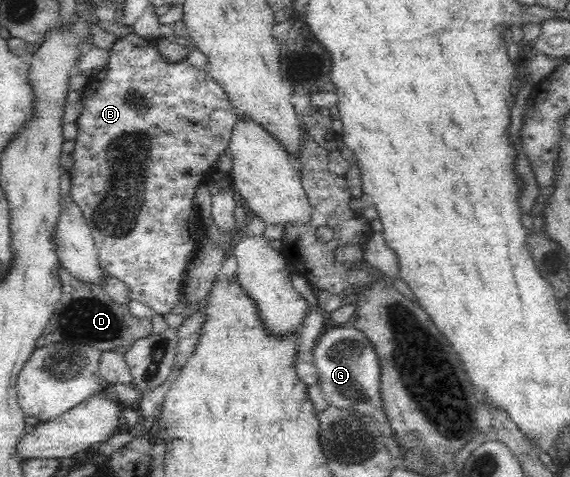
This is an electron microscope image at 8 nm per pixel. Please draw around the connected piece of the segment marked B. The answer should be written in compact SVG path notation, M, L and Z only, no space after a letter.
M136 34L122 37L109 50L108 62L99 70L87 77L86 85L82 90L83 110L76 119L78 125L75 148L72 152L75 161L71 171L70 197L79 206L84 215L86 224L91 229L100 266L106 273L125 283L130 291L130 299L149 305L155 313L165 315L177 307L182 294L182 281L190 261L195 257L199 242L204 236L204 222L200 211L194 204L194 197L198 187L209 183L217 172L217 160L231 143L232 129L236 124L236 115L231 106L226 91L206 72L205 69L195 67L187 58L171 63L153 46L154 39L147 39Z

